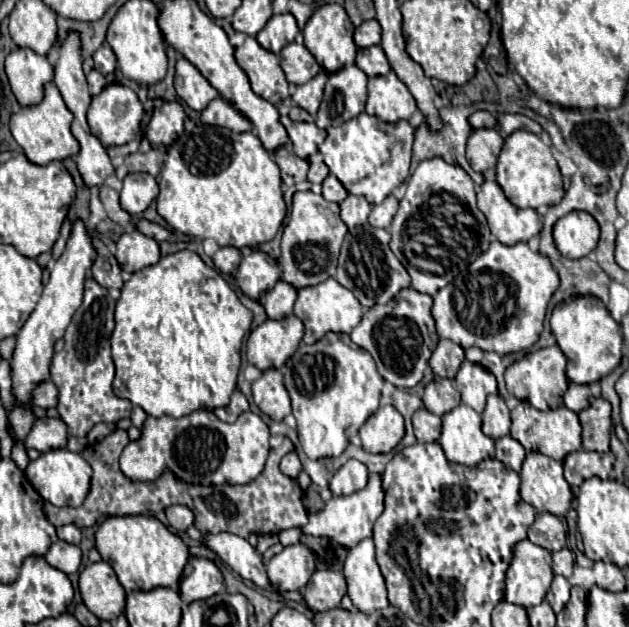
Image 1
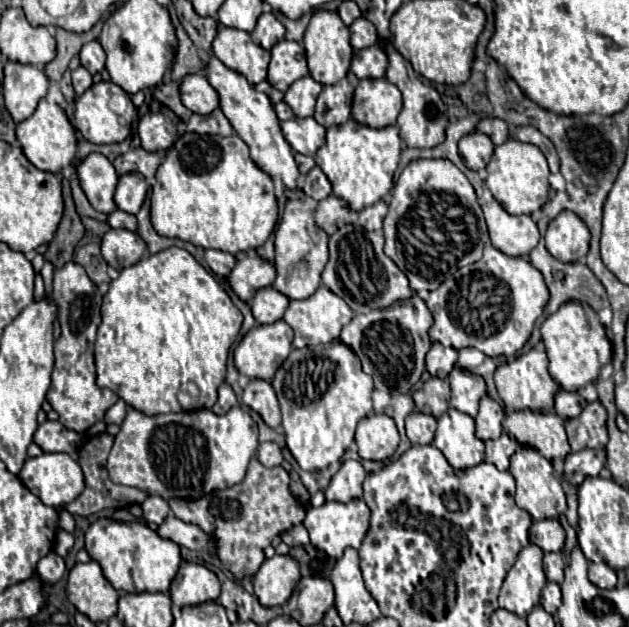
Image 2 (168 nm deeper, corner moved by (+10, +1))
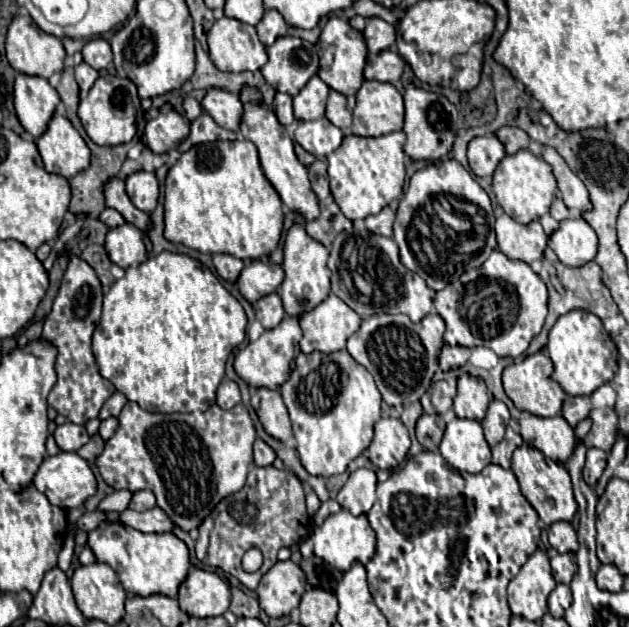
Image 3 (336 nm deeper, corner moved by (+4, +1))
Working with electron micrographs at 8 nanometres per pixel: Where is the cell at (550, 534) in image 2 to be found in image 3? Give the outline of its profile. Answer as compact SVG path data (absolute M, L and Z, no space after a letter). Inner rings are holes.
M554 522L548 526L548 540L550 546L556 548L558 552L574 552L578 542L576 542L576 532L570 522Z

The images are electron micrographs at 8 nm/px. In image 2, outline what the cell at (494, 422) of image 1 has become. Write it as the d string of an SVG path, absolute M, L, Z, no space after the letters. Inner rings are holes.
M484 396L480 402L480 412L476 416L476 438L480 440L500 438L502 420L504 420L502 406L494 402L490 396Z

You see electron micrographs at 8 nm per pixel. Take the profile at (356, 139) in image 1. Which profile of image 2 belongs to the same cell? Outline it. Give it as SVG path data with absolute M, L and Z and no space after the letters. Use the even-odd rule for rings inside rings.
M348 120L346 124L340 126L332 126L328 128L326 134L326 144L316 152L316 164L322 168L322 172L326 174L326 178L332 184L332 194L342 198L350 210L360 212L366 206L372 206L374 202L382 200L394 186L394 172L398 168L398 160L400 160L400 150L402 150L402 140L398 136L398 126L386 126L386 128L368 128L358 124L356 120Z

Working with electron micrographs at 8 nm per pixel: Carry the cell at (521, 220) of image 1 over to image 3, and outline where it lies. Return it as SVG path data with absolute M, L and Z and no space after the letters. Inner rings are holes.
M508 214L496 218L496 236L498 248L510 260L522 260L526 264L540 260L544 256L548 240L540 222L534 220L530 224L520 224L512 220Z

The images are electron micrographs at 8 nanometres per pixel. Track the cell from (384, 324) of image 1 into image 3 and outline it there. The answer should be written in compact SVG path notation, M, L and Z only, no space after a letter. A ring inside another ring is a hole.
M430 312L416 324L404 314L380 314L366 318L360 330L348 338L348 352L372 374L384 402L392 406L412 404L430 388L444 344L442 334L444 320L436 312Z

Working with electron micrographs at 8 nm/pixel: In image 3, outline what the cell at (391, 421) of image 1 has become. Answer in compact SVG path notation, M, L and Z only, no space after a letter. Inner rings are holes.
M380 418L374 426L374 438L368 446L368 458L382 470L396 468L410 450L408 430L396 418Z

